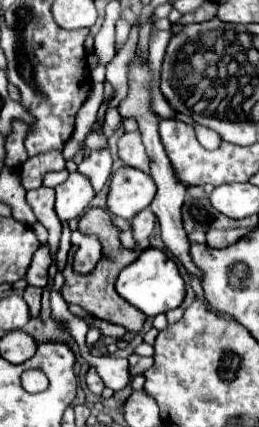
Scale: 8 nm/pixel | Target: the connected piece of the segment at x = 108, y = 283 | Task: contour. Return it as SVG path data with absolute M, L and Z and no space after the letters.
M88 209L82 219L80 219L80 231L82 233L94 233L98 235L100 243L102 243L102 251L104 251L104 259L98 261L98 265L94 267L94 271L90 271L88 275L80 275L76 273L72 267L66 267L64 269L64 287L62 287L62 297L66 303L74 303L74 305L80 305L84 311L88 311L90 315L98 317L98 319L104 319L104 321L110 321L114 325L122 325L128 333L140 333L142 331L142 325L146 321L146 315L142 311L138 311L136 307L132 307L130 303L126 303L120 295L116 295L114 291L114 279L116 275L126 267L130 265L134 259L136 259L136 253L130 251L130 249L124 249L118 241L118 229L112 227L110 223L110 215L108 211L104 209Z

